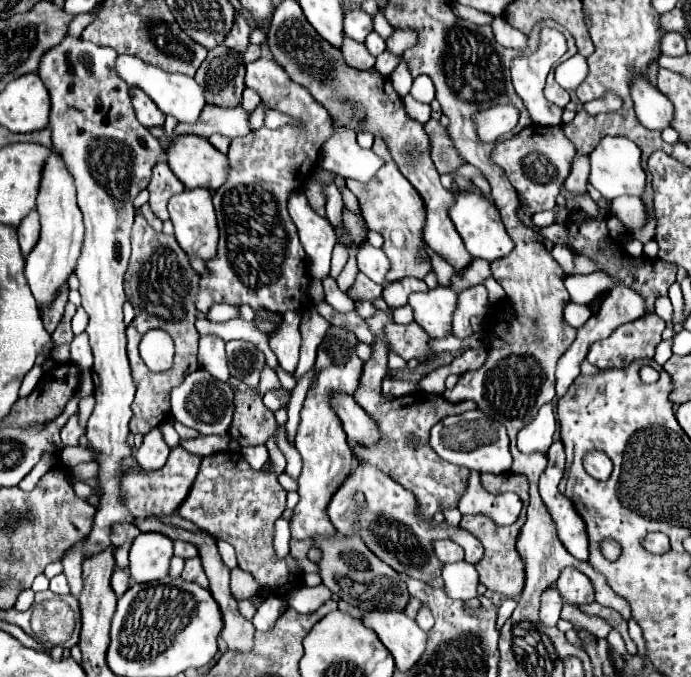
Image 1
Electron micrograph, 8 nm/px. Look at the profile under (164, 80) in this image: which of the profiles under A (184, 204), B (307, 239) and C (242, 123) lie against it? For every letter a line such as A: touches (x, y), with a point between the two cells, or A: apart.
A: apart
B: apart
C: touches (197, 119)

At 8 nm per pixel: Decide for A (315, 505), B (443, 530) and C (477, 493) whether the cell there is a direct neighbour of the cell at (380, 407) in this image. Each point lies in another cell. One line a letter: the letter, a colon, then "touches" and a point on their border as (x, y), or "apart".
A: touches (360, 379)
B: touches (399, 484)
C: touches (464, 490)

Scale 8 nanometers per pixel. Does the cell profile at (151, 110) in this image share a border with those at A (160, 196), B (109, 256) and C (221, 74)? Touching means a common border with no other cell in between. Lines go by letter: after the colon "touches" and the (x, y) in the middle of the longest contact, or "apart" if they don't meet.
A: apart
B: touches (135, 111)
C: apart

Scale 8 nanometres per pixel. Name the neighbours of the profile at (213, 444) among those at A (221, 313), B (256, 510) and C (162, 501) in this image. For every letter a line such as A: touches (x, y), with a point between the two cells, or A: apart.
A: apart
B: touches (216, 453)
C: touches (190, 452)

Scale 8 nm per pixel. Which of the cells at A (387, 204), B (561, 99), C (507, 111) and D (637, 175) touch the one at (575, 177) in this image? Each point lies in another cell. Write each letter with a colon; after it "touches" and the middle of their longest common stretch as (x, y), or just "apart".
A: apart
B: apart
C: apart
D: touches (589, 169)

